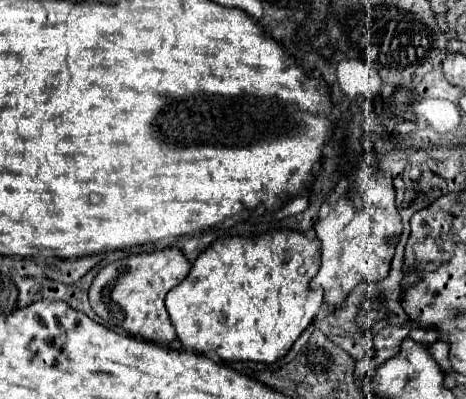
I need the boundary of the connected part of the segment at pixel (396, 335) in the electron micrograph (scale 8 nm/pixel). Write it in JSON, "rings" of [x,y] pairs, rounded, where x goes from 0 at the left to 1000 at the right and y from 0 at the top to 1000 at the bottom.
{"rings":[[[822,820],[805,840],[805,890],[779,900],[766,915],[766,940],[783,940],[792,925],[800,925],[800,920],[826,910],[830,900],[848,895],[873,840],[878,840],[878,825],[869,825],[869,820]]]}

